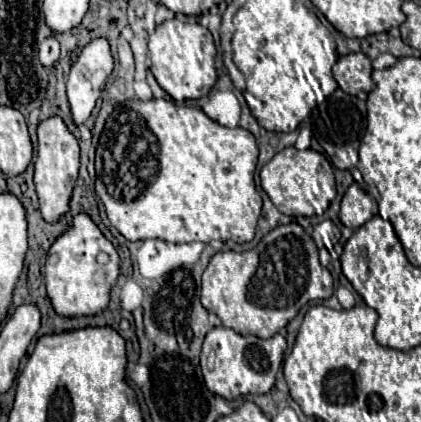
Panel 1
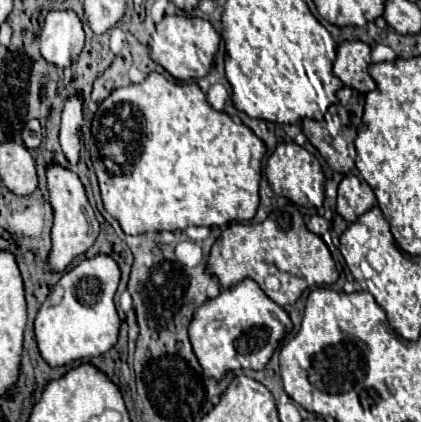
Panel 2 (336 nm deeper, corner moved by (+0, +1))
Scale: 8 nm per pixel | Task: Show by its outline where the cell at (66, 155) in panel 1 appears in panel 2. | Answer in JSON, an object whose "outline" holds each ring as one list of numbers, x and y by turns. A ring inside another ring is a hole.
{"outline":[[51,165,47,169,47,187,49,187,49,199,51,199,51,207,55,211,55,221,53,221,53,231,51,231,51,253,47,257,47,269,51,273,59,273,65,271,67,265,83,255,97,239,99,235,99,221,95,217,93,207,87,201,85,195,85,187,79,181,79,177,69,171,63,169,59,165]]}

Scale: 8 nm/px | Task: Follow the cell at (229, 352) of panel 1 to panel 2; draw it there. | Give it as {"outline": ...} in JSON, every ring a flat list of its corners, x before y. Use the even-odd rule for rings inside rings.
{"outline":[[243,279,231,289,221,289,217,297,195,311,189,323,189,341,203,373,223,379,227,371,263,369,283,339,285,327,291,327,287,311,271,301,253,279]]}

